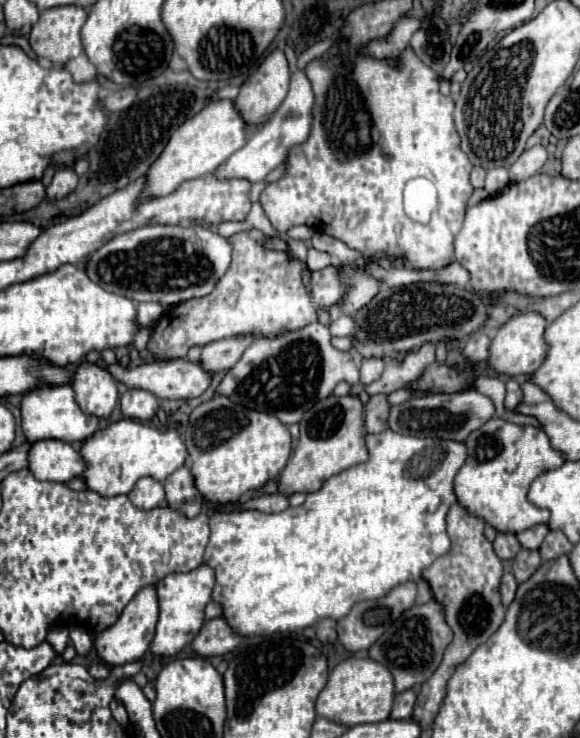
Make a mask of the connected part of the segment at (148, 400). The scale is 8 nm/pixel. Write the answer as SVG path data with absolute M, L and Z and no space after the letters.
M135 388L123 392L119 404L121 404L121 412L135 420L151 420L159 408L159 402L151 392L135 390Z

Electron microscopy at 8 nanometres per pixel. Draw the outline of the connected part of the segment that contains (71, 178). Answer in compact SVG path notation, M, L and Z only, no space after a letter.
M59 168L53 176L53 182L47 188L49 200L61 200L77 188L77 174L71 168Z

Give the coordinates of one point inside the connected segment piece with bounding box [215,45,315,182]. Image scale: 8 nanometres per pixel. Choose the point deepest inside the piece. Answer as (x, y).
(269, 145)

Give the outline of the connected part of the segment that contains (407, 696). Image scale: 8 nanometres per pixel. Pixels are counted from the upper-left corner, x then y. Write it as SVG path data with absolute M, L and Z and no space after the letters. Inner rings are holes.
M405 690L405 692L397 694L389 718L391 720L409 720L411 712L413 712L413 706L415 706L415 700L417 700L415 690Z

